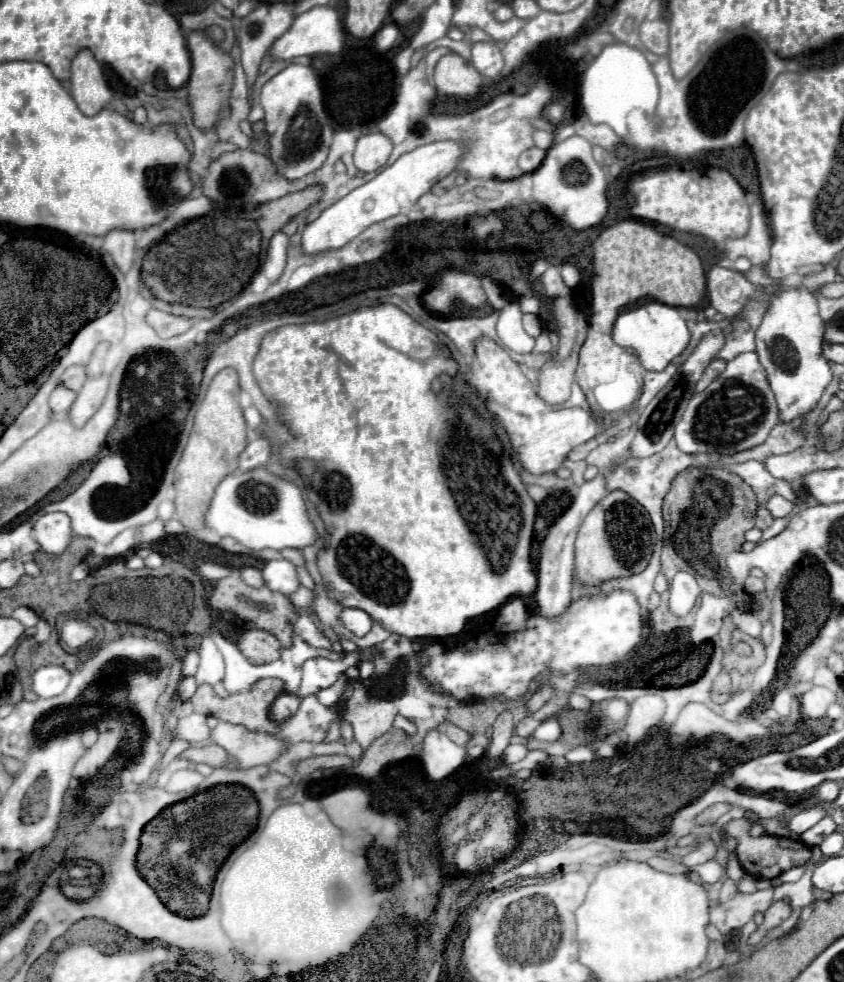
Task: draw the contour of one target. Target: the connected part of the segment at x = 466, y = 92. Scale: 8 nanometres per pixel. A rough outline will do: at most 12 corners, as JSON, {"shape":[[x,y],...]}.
{"shape":[[459,57],[437,61],[433,83],[439,93],[475,97],[483,77]]}

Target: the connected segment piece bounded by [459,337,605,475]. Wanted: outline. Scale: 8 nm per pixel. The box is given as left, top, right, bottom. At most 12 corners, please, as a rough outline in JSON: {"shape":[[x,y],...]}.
{"shape":[[479,337],[459,375],[533,475],[559,469],[605,425],[547,409],[517,361]]}

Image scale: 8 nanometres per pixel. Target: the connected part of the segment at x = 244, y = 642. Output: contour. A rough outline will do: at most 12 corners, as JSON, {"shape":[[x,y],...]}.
{"shape":[[251,629],[239,649],[251,663],[279,657],[281,643],[267,631]]}

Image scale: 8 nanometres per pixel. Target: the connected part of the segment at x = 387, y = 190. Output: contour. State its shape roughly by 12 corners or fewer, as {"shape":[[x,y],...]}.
{"shape":[[459,141],[401,155],[311,221],[303,253],[345,247],[447,177]]}

